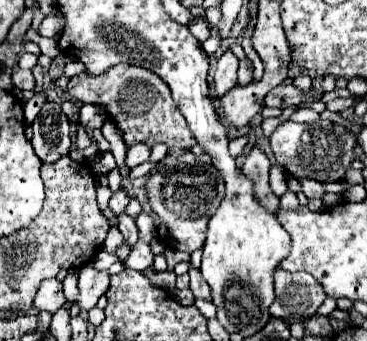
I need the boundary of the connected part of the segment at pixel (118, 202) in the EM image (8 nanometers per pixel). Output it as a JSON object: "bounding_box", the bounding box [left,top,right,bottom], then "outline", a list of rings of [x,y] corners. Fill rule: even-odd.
{"bounding_box":[109,191,129,215],"outline":[[[117,191],[113,193],[111,201],[109,201],[109,209],[115,213],[115,215],[121,215],[125,213],[125,207],[129,205],[129,195],[125,191]]]}

